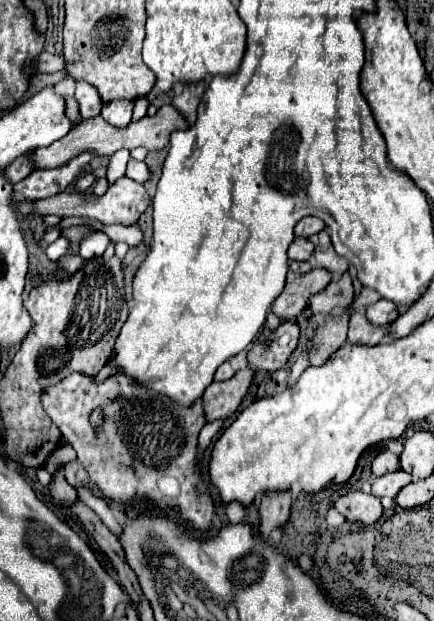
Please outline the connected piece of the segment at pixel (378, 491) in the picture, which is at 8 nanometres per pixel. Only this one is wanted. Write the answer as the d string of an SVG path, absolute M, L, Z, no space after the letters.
M397 470L397 472L391 472L391 474L385 474L385 476L381 476L381 478L377 478L375 482L373 482L373 494L375 496L389 496L389 498L395 498L395 494L403 488L403 486L407 486L407 484L411 484L411 476L407 474L407 472L403 472L403 470Z

